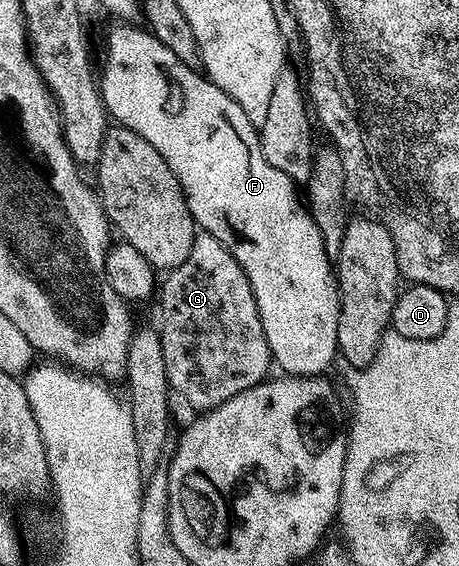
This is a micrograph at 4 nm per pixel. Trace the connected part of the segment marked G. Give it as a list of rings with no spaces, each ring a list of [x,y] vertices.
[[[199,231],[192,242],[192,250],[188,250],[188,258],[184,258],[184,262],[180,262],[180,266],[169,269],[165,276],[166,281],[163,284],[161,281],[160,284],[160,296],[162,292],[162,326],[160,325],[160,333],[163,342],[164,363],[167,366],[167,382],[175,393],[178,391],[192,407],[198,408],[197,411],[203,413],[228,402],[228,398],[236,398],[236,394],[262,383],[271,375],[272,357],[268,346],[268,338],[264,334],[264,326],[260,322],[260,314],[256,306],[256,298],[252,294],[252,286],[248,282],[248,274],[244,274],[240,262],[236,262],[236,258],[232,258],[232,254],[219,240],[212,238],[212,234]]]

